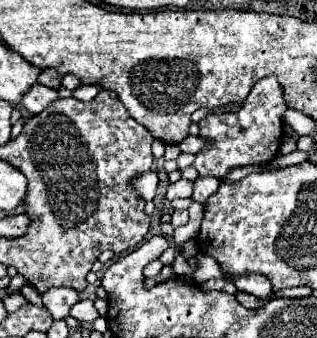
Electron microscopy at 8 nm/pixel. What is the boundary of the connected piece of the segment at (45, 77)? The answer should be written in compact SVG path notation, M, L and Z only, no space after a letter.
M42 69L42 73L40 73L40 85L58 89L62 85L62 75L56 73L54 69Z

